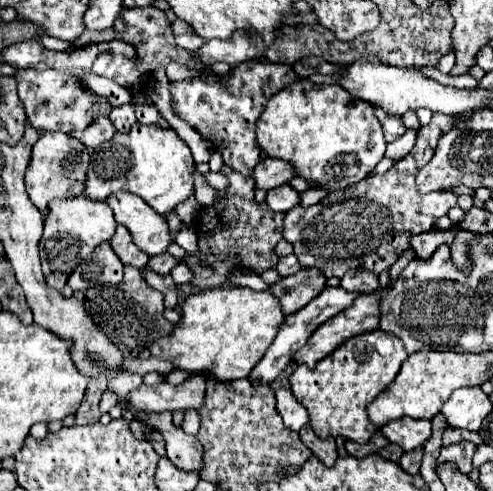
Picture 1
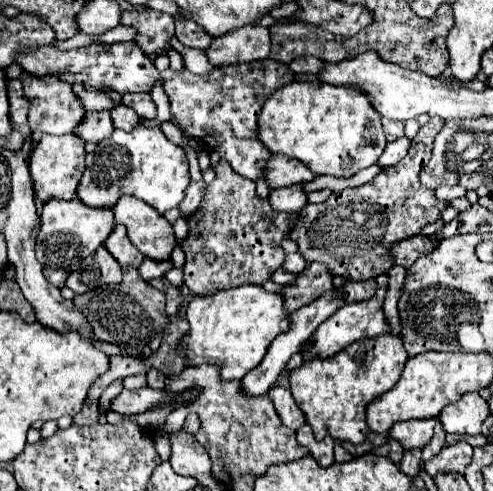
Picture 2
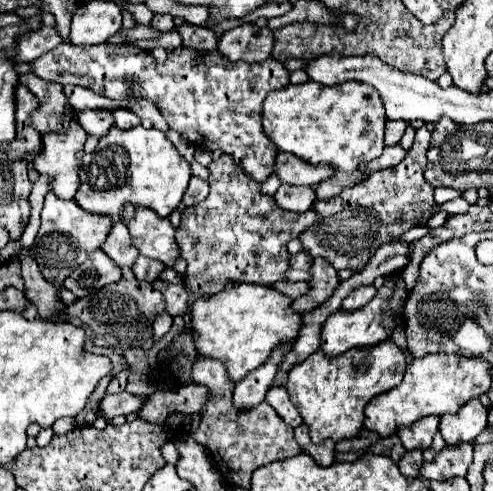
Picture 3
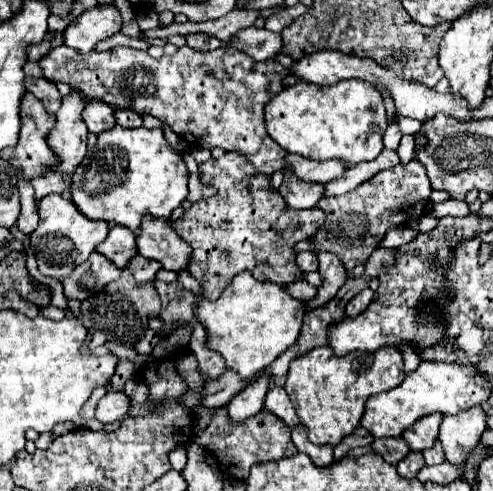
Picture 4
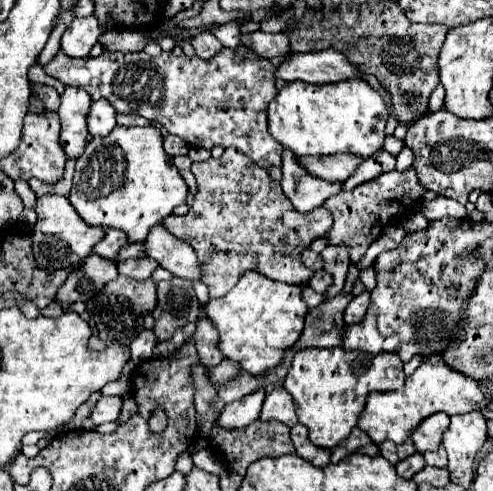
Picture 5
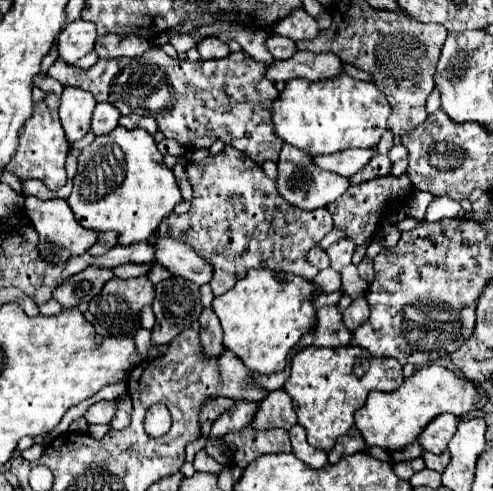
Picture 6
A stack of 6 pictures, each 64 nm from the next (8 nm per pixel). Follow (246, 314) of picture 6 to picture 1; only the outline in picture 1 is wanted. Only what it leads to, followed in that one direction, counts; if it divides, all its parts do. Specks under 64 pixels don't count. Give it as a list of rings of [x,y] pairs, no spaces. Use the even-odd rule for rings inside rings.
[[[212,288],[192,294],[182,304],[182,320],[172,336],[160,338],[150,346],[152,356],[170,360],[178,370],[214,372],[222,382],[246,378],[262,360],[264,352],[284,324],[280,302],[272,292],[256,292],[252,288]]]

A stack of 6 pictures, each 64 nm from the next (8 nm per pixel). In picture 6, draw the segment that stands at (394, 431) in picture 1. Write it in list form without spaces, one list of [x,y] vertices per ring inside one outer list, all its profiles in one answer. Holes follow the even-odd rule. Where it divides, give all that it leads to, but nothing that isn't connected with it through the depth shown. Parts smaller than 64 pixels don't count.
[[[444,414],[444,416],[436,416],[436,420],[432,420],[432,424],[428,424],[428,428],[424,428],[424,432],[420,434],[420,444],[434,454],[442,454],[448,446],[448,440],[454,436],[458,428],[458,418],[454,414]]]

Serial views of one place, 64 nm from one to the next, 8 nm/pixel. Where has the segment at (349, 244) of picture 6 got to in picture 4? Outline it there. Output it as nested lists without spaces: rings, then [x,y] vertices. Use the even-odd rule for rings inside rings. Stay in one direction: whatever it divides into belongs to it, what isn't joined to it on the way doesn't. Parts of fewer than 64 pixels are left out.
[[[320,252],[318,258],[320,258],[320,274],[324,278],[324,284],[322,288],[318,288],[318,296],[304,304],[306,310],[312,306],[316,308],[316,304],[326,304],[328,300],[332,300],[348,278],[344,262],[334,252]]]

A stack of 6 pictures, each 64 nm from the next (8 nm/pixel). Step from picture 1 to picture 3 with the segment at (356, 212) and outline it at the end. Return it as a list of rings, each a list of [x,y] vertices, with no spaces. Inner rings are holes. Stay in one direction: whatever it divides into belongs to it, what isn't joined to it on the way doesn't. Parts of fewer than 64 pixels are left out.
[[[424,124],[416,130],[412,150],[398,166],[370,174],[356,188],[344,190],[340,196],[316,200],[312,210],[318,212],[320,220],[300,236],[304,252],[308,252],[312,258],[324,256],[326,260],[332,260],[336,270],[360,272],[376,248],[400,238],[412,226],[426,224],[428,218],[438,210],[438,204],[432,198],[434,188],[424,178],[426,152],[430,148],[432,134],[430,130],[432,124]]]

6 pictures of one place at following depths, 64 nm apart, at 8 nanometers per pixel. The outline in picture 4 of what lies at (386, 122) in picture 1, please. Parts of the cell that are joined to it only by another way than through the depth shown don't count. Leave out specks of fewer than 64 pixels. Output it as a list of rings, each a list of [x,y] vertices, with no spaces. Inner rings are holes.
[[[396,124],[388,126],[388,130],[384,132],[384,148],[388,148],[388,150],[398,150],[400,138],[402,138],[402,134],[400,134],[398,126],[396,126]]]

